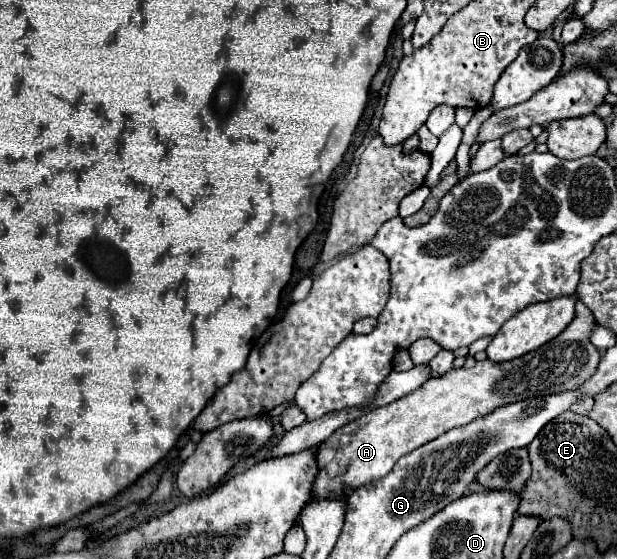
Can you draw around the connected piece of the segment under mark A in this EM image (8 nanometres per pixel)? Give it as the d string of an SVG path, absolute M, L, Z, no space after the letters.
M579 301L575 319L559 337L555 337L555 341L549 341L547 345L541 345L519 359L511 359L505 365L485 359L473 369L451 369L443 377L431 377L429 383L423 383L409 395L369 411L345 427L339 427L319 445L319 479L315 481L313 497L329 497L331 491L337 495L347 487L355 489L377 481L387 475L387 471L393 469L393 465L405 453L415 451L445 431L463 427L477 417L495 411L497 407L579 387L583 383L583 375L593 375L601 359L599 349L589 339L595 327L597 321L593 313Z

